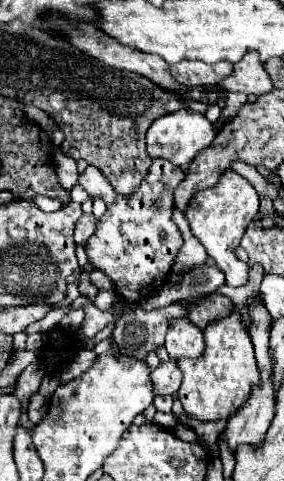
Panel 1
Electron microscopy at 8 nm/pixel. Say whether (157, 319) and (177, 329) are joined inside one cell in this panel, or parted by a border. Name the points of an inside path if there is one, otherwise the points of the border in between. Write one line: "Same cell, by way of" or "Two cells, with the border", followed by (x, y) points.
Two cells, with the border (165, 347), (165, 337), (167, 334), (167, 327), (169, 321), (172, 318), (187, 317)

